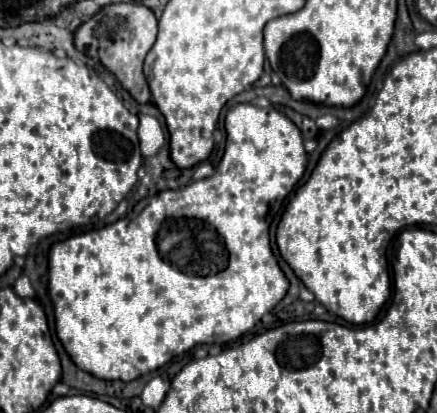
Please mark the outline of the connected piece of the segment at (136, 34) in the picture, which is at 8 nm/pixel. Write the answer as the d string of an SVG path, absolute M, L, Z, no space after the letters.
M121 2L121 4L111 4L111 6L101 8L95 16L91 16L87 22L83 22L75 32L75 48L87 56L95 54L101 60L101 64L111 74L115 74L115 78L121 82L121 86L139 104L147 104L147 102L151 102L151 90L143 76L143 60L145 60L145 54L155 44L155 38L157 38L155 14L147 6Z

